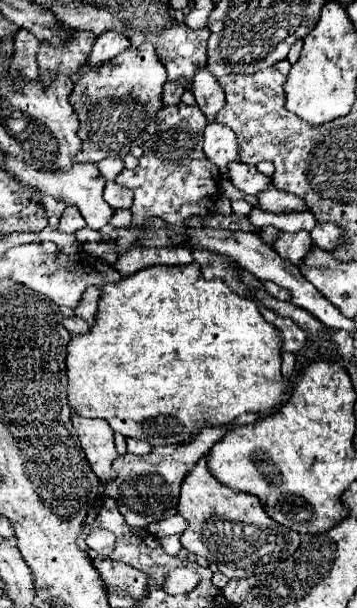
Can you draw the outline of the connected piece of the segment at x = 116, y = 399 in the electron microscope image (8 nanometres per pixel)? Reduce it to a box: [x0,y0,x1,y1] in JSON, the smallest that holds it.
[66,261,288,445]

